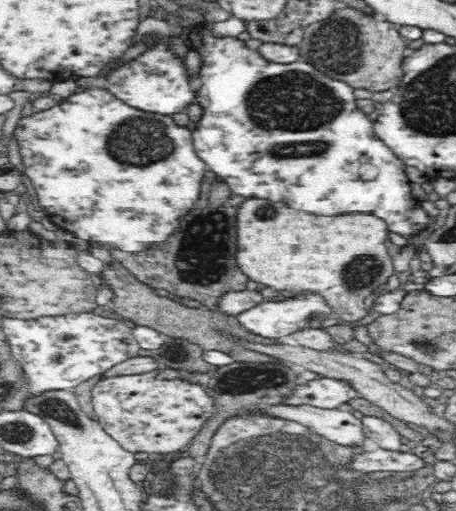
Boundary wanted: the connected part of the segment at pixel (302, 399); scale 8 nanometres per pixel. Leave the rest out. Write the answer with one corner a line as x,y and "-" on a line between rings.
322,377
300,381
285,403
293,406
307,404
320,408
339,409
345,408
345,404
349,404
352,399
358,398
357,390
346,380

